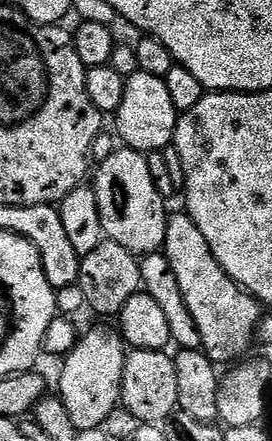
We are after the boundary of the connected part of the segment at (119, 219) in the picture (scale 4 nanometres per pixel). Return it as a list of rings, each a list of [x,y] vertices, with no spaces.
[[[115,149],[107,160],[97,164],[93,175],[103,236],[139,257],[161,252],[166,241],[167,200],[156,189],[156,181],[152,181],[146,155],[141,151]]]

